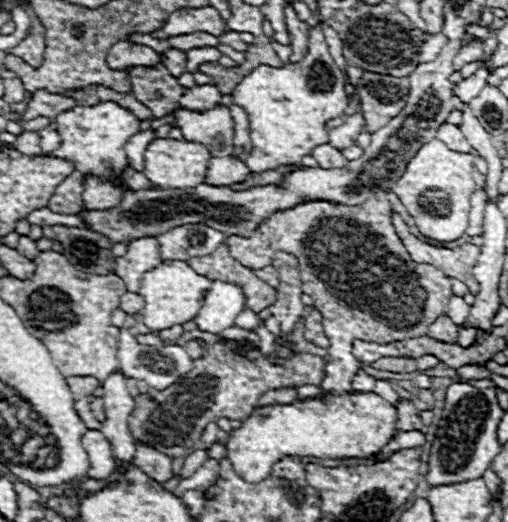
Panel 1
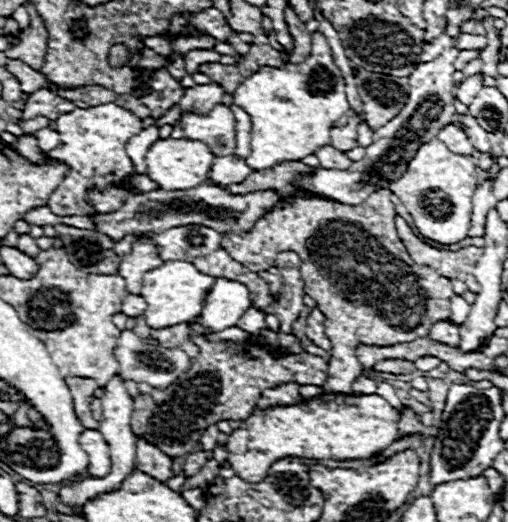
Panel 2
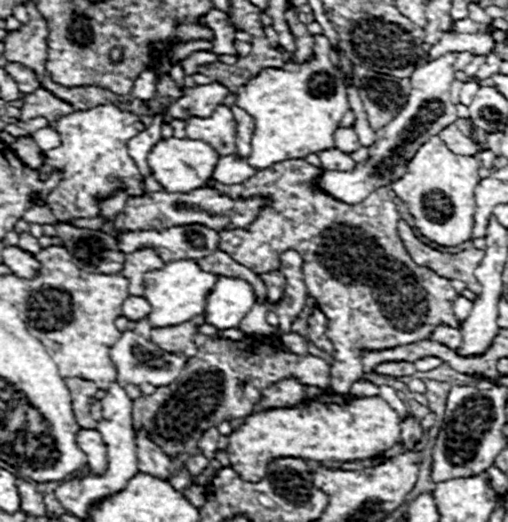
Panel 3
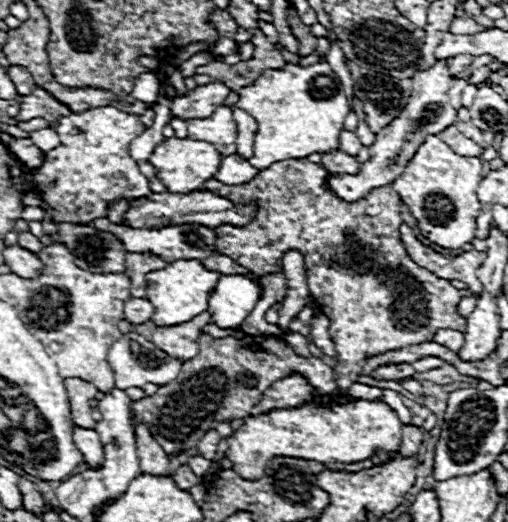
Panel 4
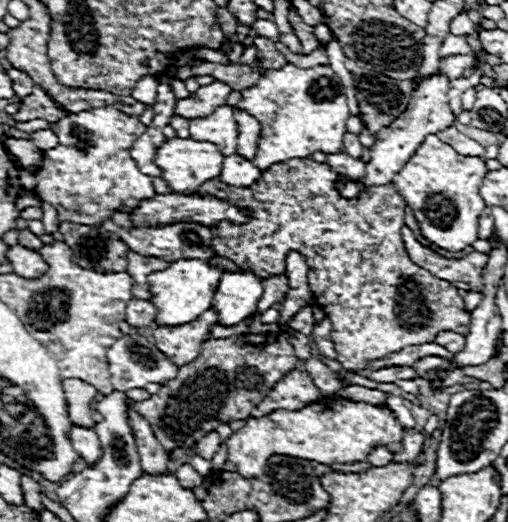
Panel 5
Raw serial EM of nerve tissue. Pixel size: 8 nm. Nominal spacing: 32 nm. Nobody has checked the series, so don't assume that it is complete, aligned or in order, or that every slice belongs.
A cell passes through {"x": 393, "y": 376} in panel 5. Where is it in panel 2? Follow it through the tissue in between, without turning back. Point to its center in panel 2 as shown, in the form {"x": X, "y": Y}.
{"x": 392, "y": 367}

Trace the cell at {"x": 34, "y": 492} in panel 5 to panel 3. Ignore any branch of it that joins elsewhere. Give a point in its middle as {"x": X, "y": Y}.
{"x": 32, "y": 502}

